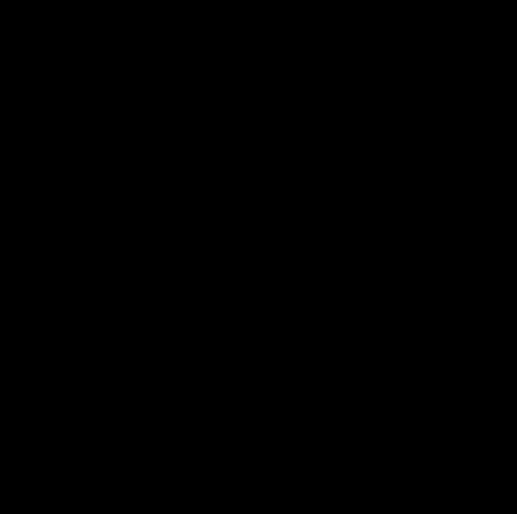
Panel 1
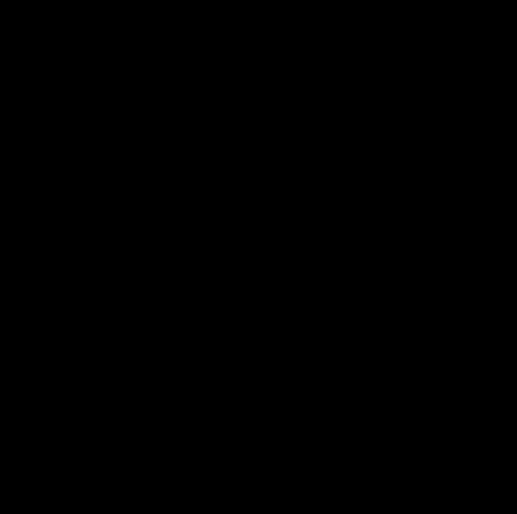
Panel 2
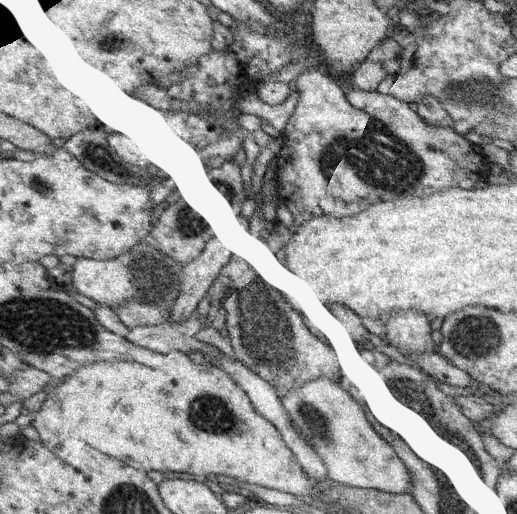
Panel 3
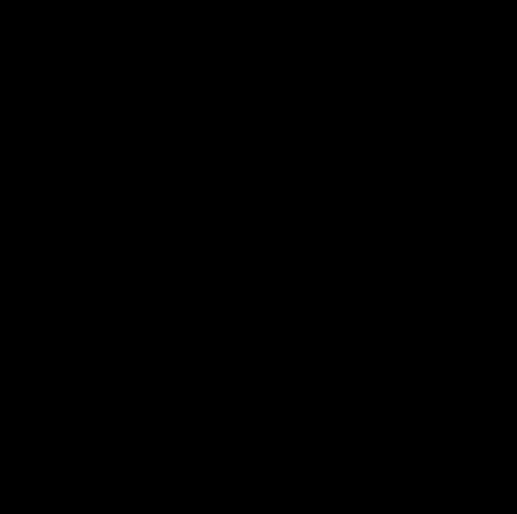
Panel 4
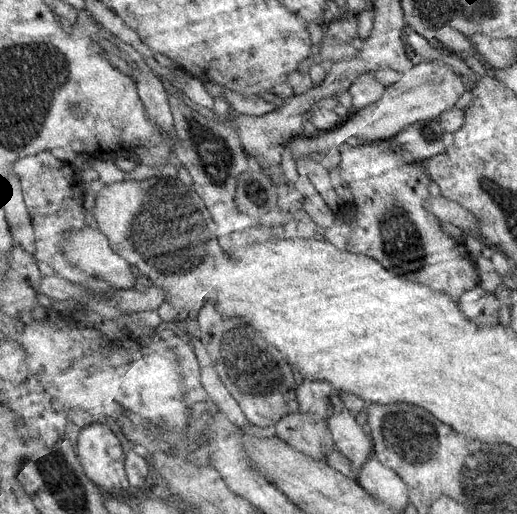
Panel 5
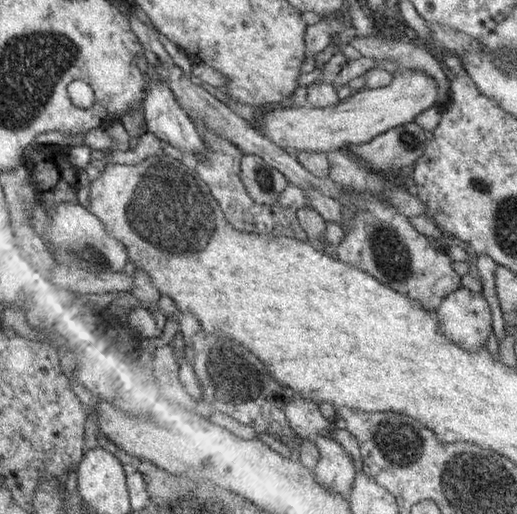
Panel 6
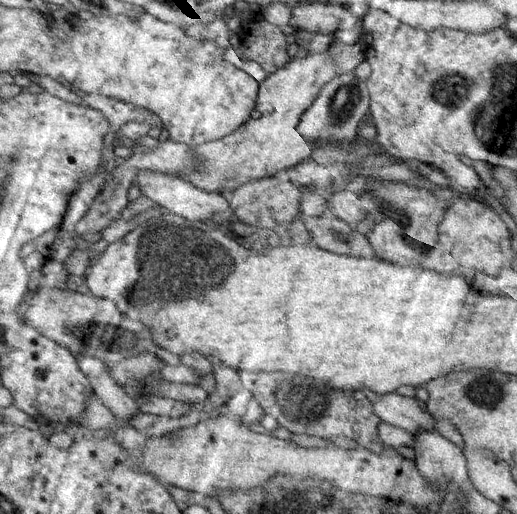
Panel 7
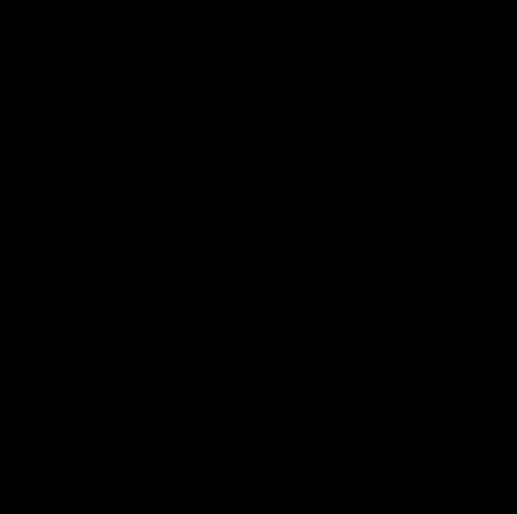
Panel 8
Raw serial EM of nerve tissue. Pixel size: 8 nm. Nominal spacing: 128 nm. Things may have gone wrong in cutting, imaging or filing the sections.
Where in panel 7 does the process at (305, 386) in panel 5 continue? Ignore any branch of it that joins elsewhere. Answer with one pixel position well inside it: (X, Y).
(399, 411)

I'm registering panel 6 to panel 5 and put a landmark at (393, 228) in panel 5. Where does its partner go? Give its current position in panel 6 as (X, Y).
(377, 230)

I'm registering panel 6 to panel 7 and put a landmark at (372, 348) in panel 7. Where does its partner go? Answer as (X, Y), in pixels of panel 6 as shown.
(315, 362)

